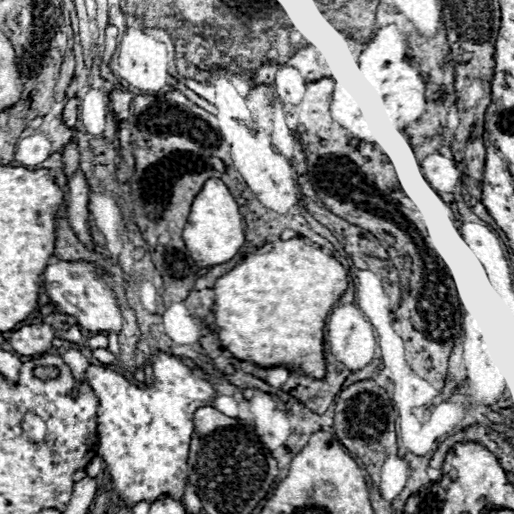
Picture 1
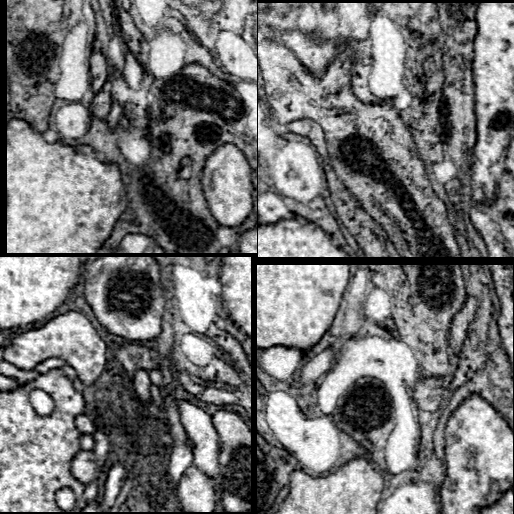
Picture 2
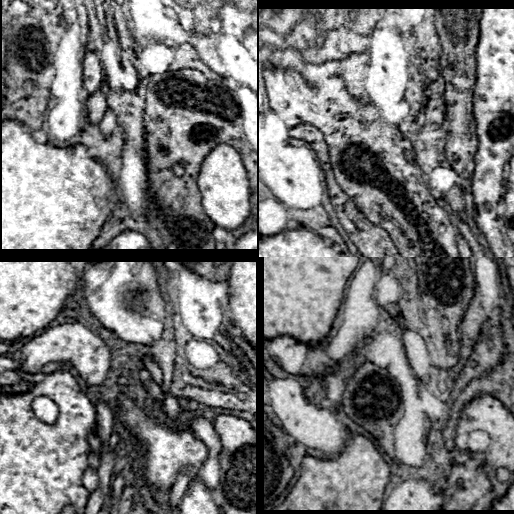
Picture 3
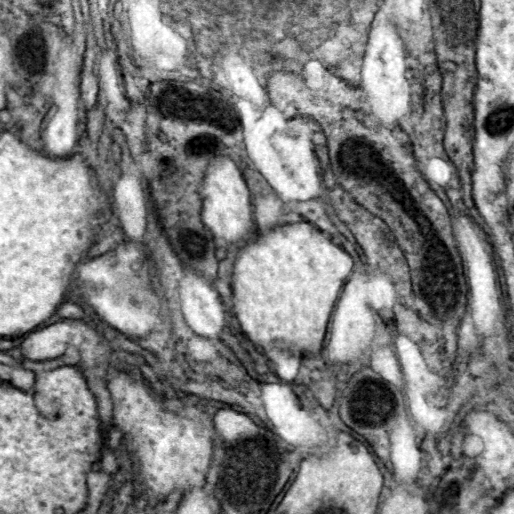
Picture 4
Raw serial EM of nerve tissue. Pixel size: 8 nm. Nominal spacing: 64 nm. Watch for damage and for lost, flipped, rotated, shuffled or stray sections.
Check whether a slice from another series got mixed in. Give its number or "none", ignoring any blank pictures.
none

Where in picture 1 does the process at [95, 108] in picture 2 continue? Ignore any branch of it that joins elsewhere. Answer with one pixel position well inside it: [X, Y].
[71, 151]

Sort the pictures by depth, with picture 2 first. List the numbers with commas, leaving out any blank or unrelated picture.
2, 3, 4, 1

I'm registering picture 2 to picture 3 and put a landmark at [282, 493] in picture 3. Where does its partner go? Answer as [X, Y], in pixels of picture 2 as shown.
[275, 506]

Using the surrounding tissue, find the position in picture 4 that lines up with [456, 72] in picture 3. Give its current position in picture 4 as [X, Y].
[454, 63]

